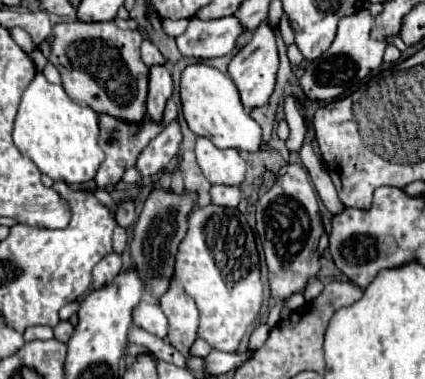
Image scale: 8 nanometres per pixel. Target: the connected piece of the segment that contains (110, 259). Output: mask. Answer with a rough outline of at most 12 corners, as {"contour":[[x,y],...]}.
{"contour":[[118,254],[104,256],[94,266],[92,288],[110,284],[122,270]]}

